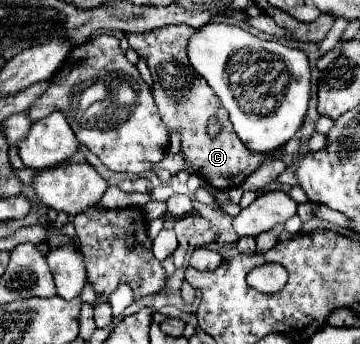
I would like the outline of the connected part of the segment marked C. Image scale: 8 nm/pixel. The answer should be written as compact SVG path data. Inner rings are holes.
M166 25L156 31L138 33L138 35L126 33L126 35L128 35L130 47L136 49L138 55L144 55L148 61L152 81L154 81L152 89L154 89L156 107L160 109L166 129L170 133L178 133L182 137L180 151L182 151L186 163L190 165L190 171L202 175L208 185L224 191L224 189L242 185L244 179L250 177L264 161L280 159L284 155L284 149L278 149L278 153L270 153L270 155L262 157L260 153L250 153L250 149L246 149L246 145L242 145L242 141L238 139L238 135L234 133L234 129L230 125L226 109L220 107L216 93L210 89L210 85L206 83L204 77L194 73L194 67L188 61L186 41L190 41L190 37L194 33L196 33L196 29L190 25ZM212 117L216 121L220 121L220 125L222 125L222 129L216 137L210 137L210 133L208 133L208 121Z

